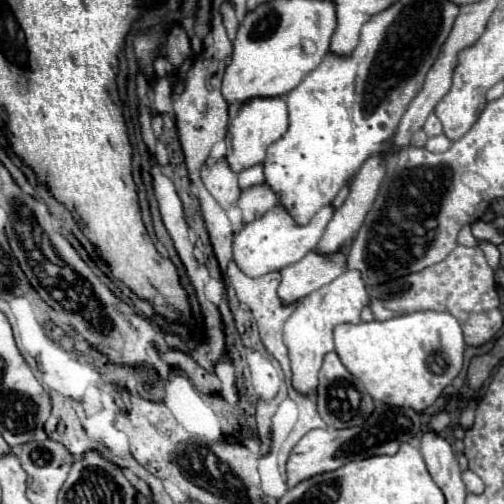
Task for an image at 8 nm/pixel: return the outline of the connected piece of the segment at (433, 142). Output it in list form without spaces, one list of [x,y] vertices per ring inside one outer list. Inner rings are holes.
[[[438,135],[438,137],[430,137],[424,149],[432,151],[432,153],[440,153],[440,151],[446,151],[448,147],[450,147],[450,141],[444,135]]]

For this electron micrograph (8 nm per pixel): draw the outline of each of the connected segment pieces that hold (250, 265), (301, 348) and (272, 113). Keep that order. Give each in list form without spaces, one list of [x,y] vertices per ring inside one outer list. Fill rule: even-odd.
[[[326,205],[322,207],[308,225],[296,225],[294,219],[286,213],[282,207],[274,207],[268,213],[264,213],[260,219],[248,223],[242,227],[240,233],[234,237],[234,261],[246,273],[248,277],[262,277],[272,271],[282,271],[286,265],[298,263],[302,257],[306,257],[322,237],[328,221],[334,215],[334,207]]]
[[[344,271],[340,277],[324,285],[322,289],[310,293],[302,299],[296,311],[284,323],[284,345],[288,347],[288,357],[292,365],[292,385],[302,395],[314,395],[318,387],[318,373],[324,355],[334,351],[332,331],[338,323],[360,323],[360,311],[370,303],[368,291],[362,285],[360,273]]]
[[[282,97],[272,99],[252,99],[244,103],[236,115],[236,119],[228,127],[228,153],[226,163],[234,173],[240,173],[248,167],[264,163],[266,149],[278,141],[288,129],[288,109]]]

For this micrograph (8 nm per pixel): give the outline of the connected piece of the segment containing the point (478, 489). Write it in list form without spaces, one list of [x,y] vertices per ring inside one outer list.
[[[464,471],[464,473],[462,473],[462,481],[464,481],[468,493],[474,493],[474,495],[480,495],[480,493],[482,493],[482,479],[480,479],[476,473]]]

